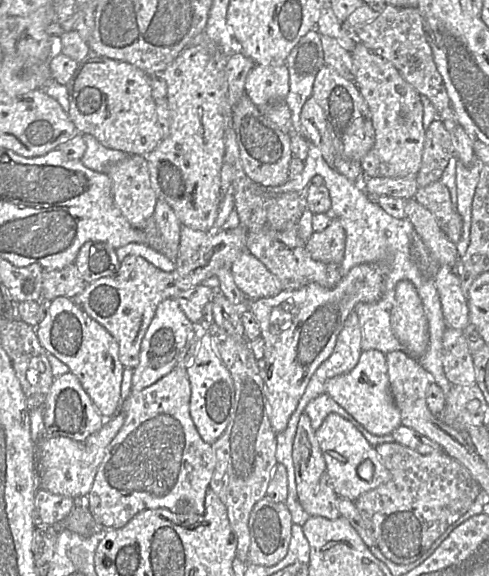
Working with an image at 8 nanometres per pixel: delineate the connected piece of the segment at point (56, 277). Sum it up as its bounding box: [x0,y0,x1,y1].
[41,262,86,301]

